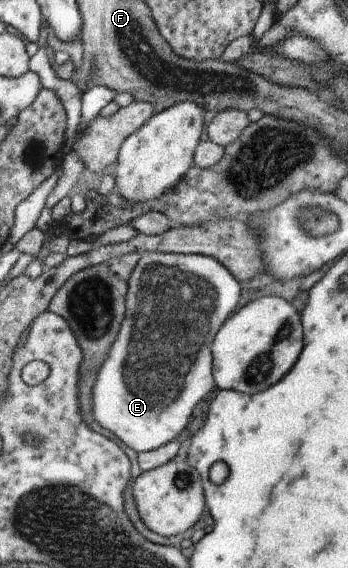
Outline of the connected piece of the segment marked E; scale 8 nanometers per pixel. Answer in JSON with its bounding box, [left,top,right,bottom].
[95,252,239,452]

